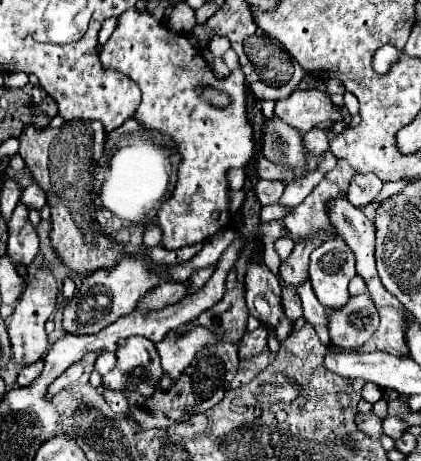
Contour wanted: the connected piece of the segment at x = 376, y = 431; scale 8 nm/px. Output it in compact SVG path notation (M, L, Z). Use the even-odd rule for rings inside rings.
M367 412L367 414L357 414L355 416L355 422L359 426L359 430L375 440L381 440L383 436L383 428L381 428L381 418L377 418L373 412Z

